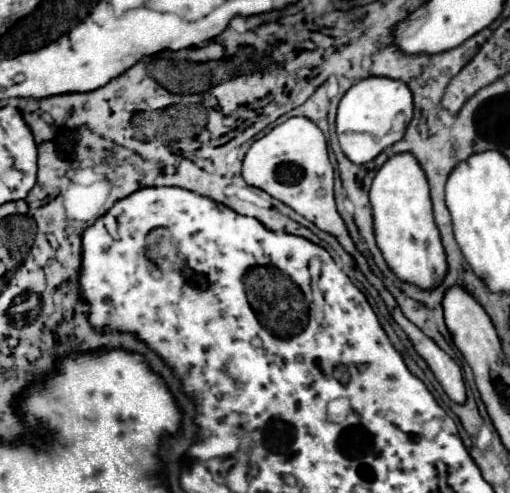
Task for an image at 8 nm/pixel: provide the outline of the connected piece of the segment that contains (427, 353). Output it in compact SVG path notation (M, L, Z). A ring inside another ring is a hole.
M396 308L392 312L392 316L402 326L402 330L408 334L408 338L412 340L416 352L426 360L426 364L430 366L432 374L436 376L436 380L440 382L440 386L444 388L444 392L454 402L464 402L466 400L466 388L464 388L464 382L462 382L462 370L460 370L460 366L442 348L438 348L432 338L428 338L418 326L414 326L402 314L400 308Z

